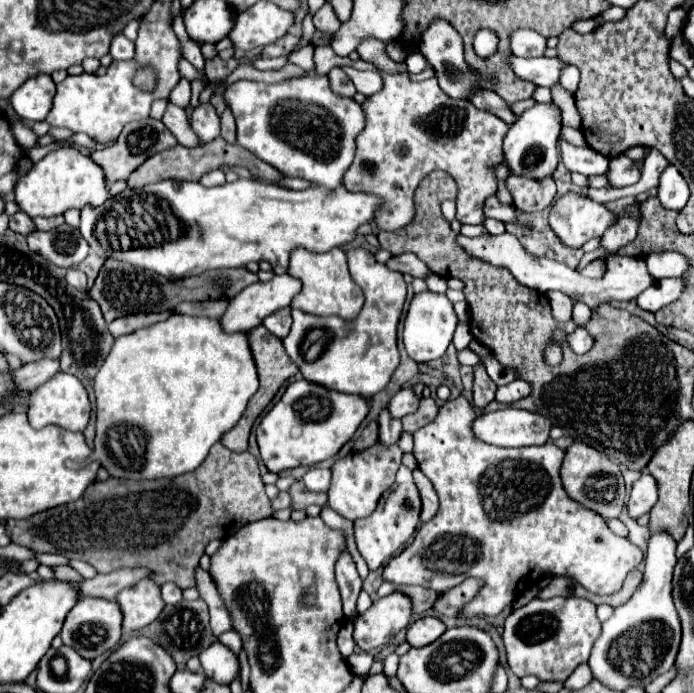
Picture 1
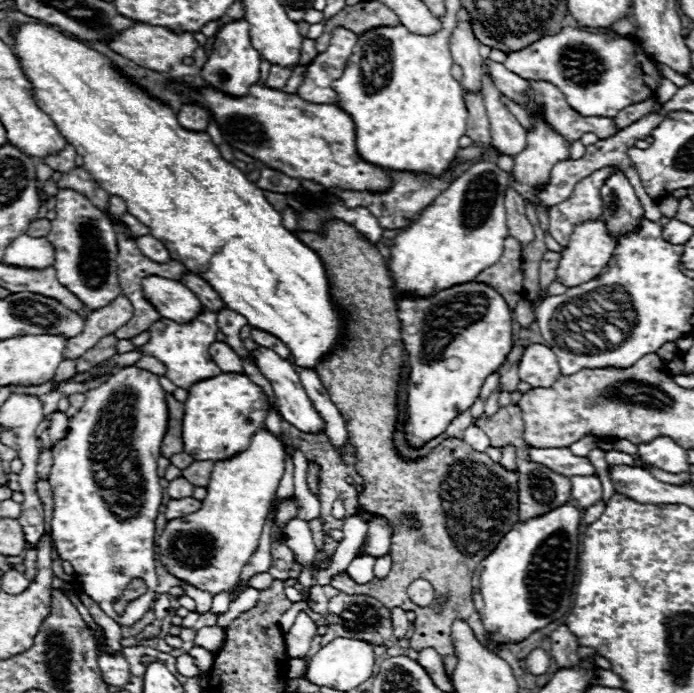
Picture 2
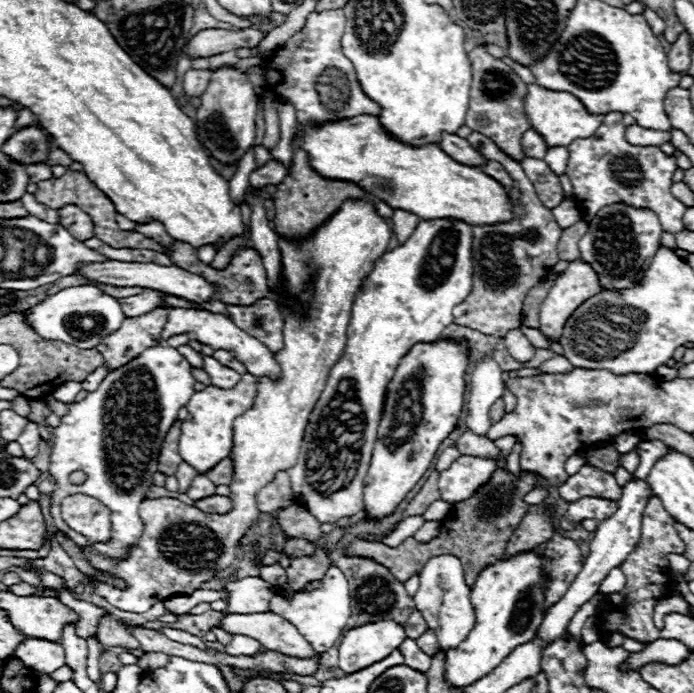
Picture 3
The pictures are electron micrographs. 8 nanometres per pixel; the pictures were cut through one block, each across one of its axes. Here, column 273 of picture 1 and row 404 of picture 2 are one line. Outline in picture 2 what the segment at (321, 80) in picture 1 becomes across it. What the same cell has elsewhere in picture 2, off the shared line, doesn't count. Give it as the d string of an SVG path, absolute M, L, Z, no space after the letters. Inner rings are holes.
M120 368L98 388L86 394L82 410L68 420L68 432L60 442L52 444L52 468L48 484L52 486L52 544L60 560L68 560L74 566L74 578L78 586L120 626L134 626L142 620L156 600L156 558L154 558L154 520L162 504L162 486L156 474L156 460L160 456L160 444L168 428L166 392L162 390L158 376L136 368ZM112 476L112 492L104 478ZM132 578L142 578L148 584L148 592L136 602L126 604L122 614L116 614L114 600L122 596Z

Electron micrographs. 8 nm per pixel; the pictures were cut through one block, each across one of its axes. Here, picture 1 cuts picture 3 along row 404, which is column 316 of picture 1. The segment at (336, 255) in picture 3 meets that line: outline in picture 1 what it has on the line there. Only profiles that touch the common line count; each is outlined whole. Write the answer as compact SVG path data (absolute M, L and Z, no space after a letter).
M296 248L290 254L288 274L302 280L300 296L294 296L294 300L290 304L292 308L298 308L302 312L316 314L316 316L334 314L334 316L340 316L344 320L354 320L364 304L364 294L356 286L356 282L350 278L346 254L342 248L334 248L332 252L324 252L324 254L310 252L306 248Z

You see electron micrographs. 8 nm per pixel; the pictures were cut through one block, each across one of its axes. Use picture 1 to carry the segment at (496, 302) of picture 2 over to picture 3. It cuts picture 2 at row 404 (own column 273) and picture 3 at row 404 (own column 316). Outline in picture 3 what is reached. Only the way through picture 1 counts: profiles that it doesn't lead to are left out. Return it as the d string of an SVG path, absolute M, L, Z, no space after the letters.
M444 340L432 344L416 344L416 348L410 348L408 356L400 360L400 368L396 368L396 374L388 384L384 414L378 426L376 452L372 454L370 470L364 478L364 510L368 512L368 518L386 518L396 510L396 506L406 498L406 494L416 486L416 482L428 470L442 440L456 428L456 422L464 406L464 386L466 386L464 372L468 364L466 360L468 360L468 346L464 342L460 344Z

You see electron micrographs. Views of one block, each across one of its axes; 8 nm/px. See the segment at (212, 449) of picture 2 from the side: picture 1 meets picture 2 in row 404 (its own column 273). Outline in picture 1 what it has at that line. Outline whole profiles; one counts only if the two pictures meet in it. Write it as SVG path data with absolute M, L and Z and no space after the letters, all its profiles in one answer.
M238 178L232 184L222 184L214 188L206 188L200 182L162 180L144 186L142 192L126 188L116 198L110 198L102 208L82 210L80 232L88 240L92 250L94 250L94 242L100 240L104 246L110 246L112 250L110 256L118 254L120 260L128 260L132 266L138 268L160 272L170 280L186 278L196 272L204 272L208 268L238 268L238 266L246 266L248 262L260 262L260 260L270 262L276 274L284 274L288 268L288 256L294 248L302 246L312 252L328 252L336 246L344 246L352 242L356 238L358 226L372 222L382 202L384 200L376 194L350 192L342 186L336 190L314 186L296 192L280 184L264 184L250 178Z

